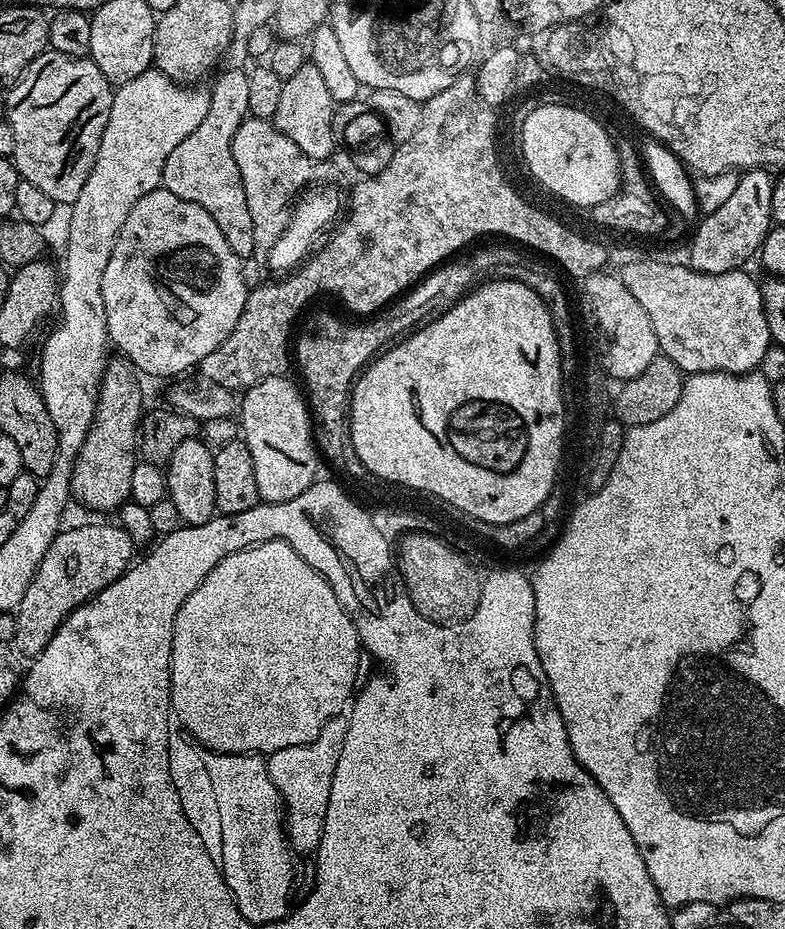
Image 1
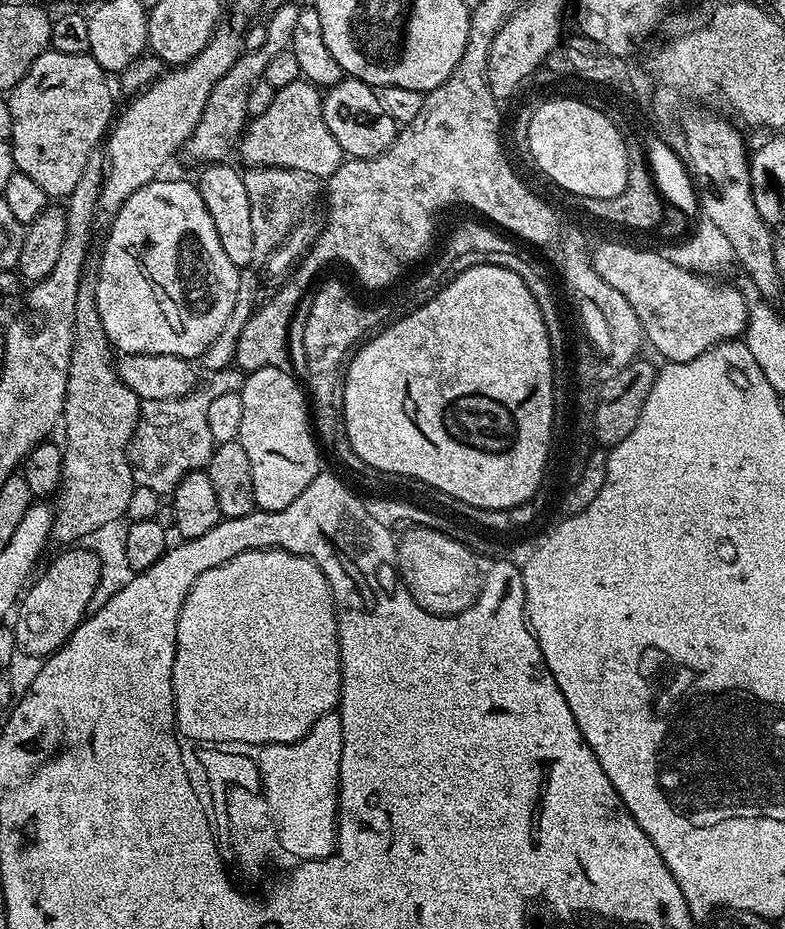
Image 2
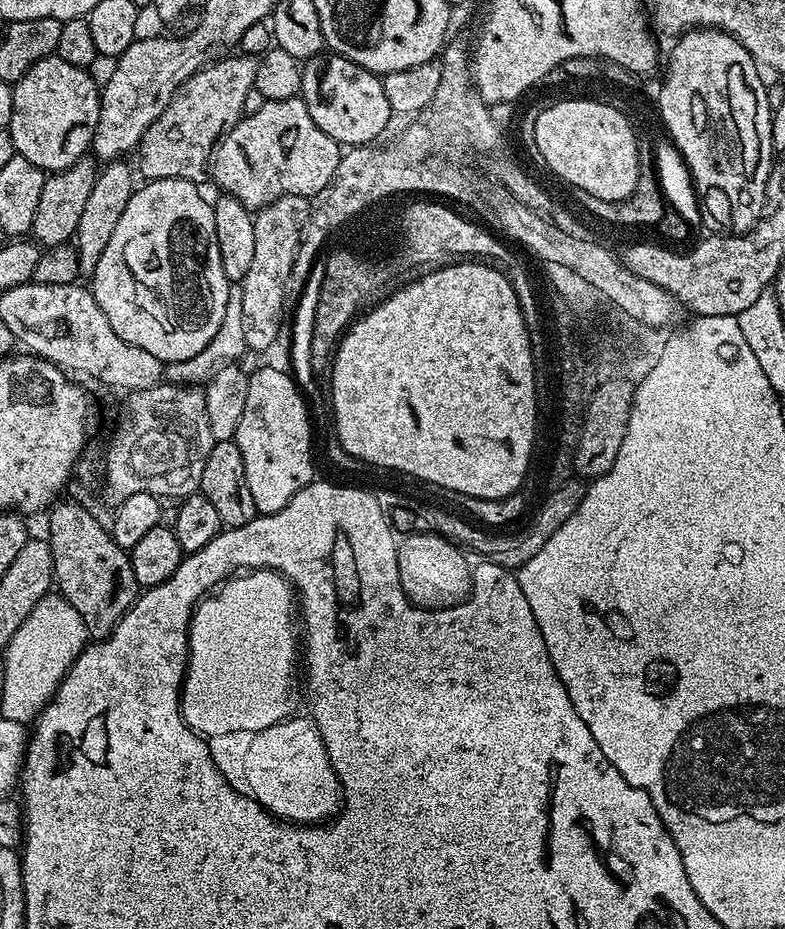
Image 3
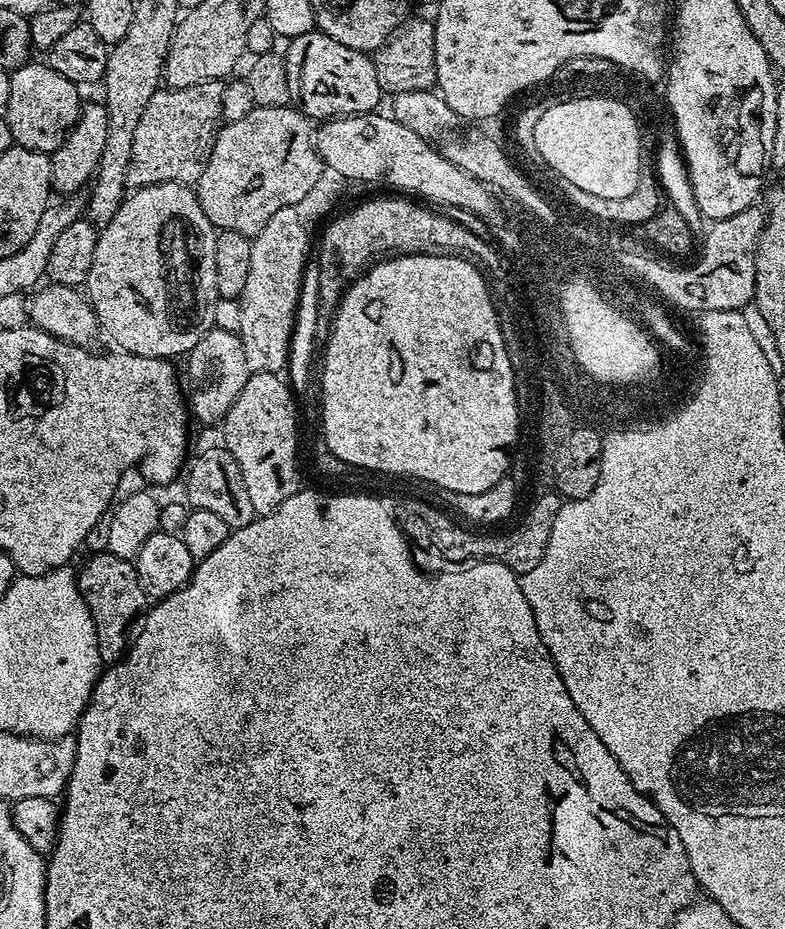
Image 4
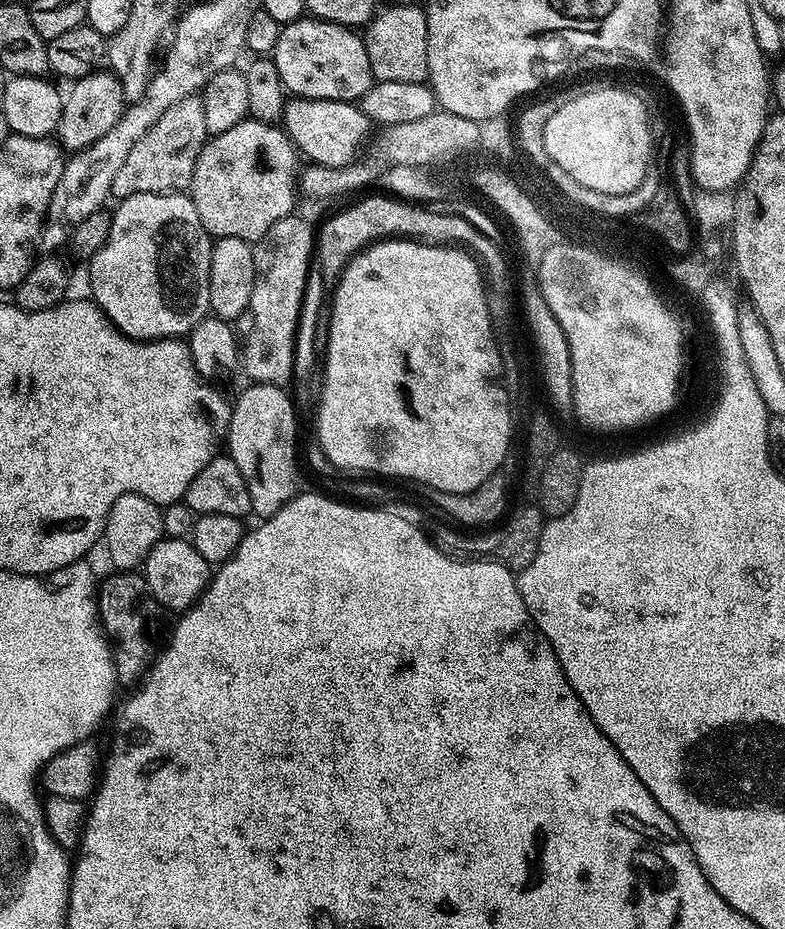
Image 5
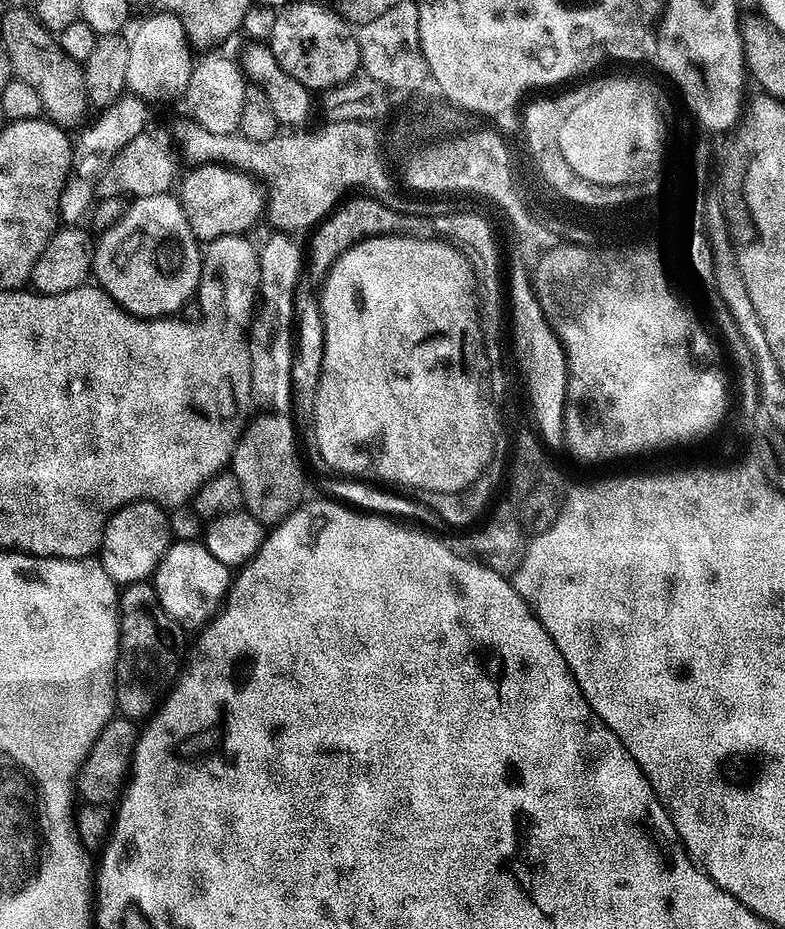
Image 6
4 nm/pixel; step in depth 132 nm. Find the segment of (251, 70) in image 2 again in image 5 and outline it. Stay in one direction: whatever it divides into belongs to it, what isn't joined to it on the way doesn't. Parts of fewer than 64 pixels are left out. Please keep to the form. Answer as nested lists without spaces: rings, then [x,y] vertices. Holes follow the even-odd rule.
[[[199,95],[174,102],[174,106],[170,106],[170,110],[166,110],[166,114],[162,114],[162,118],[158,118],[158,122],[154,122],[154,126],[150,126],[150,130],[146,130],[138,142],[134,142],[130,155],[114,177],[111,195],[121,201],[134,194],[162,194],[191,189],[198,154],[208,139]]]

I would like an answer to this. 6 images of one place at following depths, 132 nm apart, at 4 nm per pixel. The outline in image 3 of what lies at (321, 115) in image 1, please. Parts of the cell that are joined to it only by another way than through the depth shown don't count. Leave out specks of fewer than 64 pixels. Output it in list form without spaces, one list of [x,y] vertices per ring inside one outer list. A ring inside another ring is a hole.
[[[300,96],[294,98],[286,98],[285,100],[265,100],[262,110],[257,110],[254,114],[246,114],[241,120],[235,124],[230,131],[225,134],[223,140],[216,146],[216,151],[210,161],[210,176],[221,189],[221,193],[238,198],[238,202],[242,202],[249,210],[259,210],[264,208],[270,202],[274,202],[283,196],[306,196],[313,197],[318,194],[318,190],[322,190],[330,182],[330,178],[334,178],[334,170],[338,170],[338,162],[340,161],[341,145],[336,143],[334,138],[330,138],[330,134],[322,134],[322,130],[318,130],[314,118],[310,118],[310,110],[306,110],[306,102]]]

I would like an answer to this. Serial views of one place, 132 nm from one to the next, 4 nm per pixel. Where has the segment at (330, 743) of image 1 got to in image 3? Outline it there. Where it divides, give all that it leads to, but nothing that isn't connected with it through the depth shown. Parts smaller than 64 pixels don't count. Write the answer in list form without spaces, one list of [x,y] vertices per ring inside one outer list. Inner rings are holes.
[[[289,717],[256,735],[248,735],[248,730],[244,735],[229,732],[216,739],[212,748],[221,767],[225,767],[234,778],[248,781],[256,796],[281,815],[297,820],[326,818],[343,803],[340,778],[328,758],[325,742],[307,721],[295,721]],[[276,786],[278,798],[270,793],[270,787]]]

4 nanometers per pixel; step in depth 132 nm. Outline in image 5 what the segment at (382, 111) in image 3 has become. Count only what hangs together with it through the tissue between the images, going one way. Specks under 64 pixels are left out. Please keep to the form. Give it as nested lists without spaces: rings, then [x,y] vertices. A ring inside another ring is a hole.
[[[308,14],[303,18],[283,25],[278,34],[278,46],[270,54],[276,63],[280,81],[284,83],[285,93],[293,97],[301,96],[307,100],[347,100],[359,101],[374,83],[370,70],[370,58],[366,58],[363,35],[346,24],[335,24],[329,20],[318,20]]]

